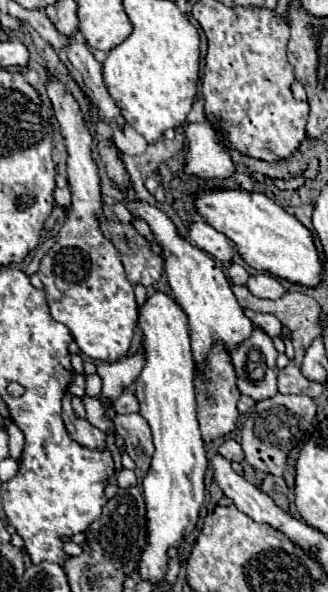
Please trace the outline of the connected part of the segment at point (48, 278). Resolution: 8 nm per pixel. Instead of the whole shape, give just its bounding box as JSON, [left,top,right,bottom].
[38,75,138,363]

